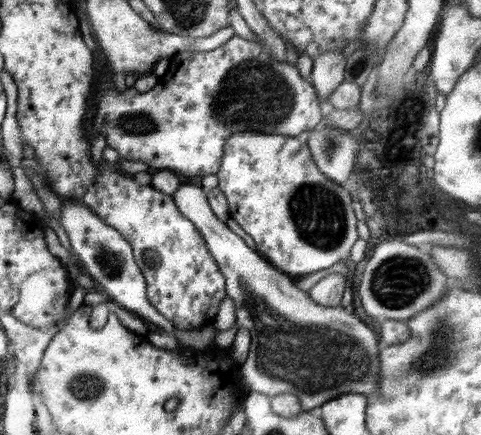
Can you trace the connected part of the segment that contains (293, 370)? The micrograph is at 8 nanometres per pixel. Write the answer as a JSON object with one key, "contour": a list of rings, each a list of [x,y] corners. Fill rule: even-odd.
{"contour":[[[180,185],[172,198],[178,210],[194,224],[205,240],[220,273],[225,277],[227,296],[235,305],[236,326],[218,331],[213,344],[222,350],[231,348],[239,328],[247,328],[250,331],[249,353],[239,368],[241,383],[246,388],[269,397],[284,393],[294,394],[299,398],[303,411],[308,412],[322,407],[326,401],[341,394],[358,393],[368,398],[378,390],[379,352],[382,344],[379,336],[376,336],[366,323],[351,310],[345,311],[340,306],[324,307],[312,301],[310,295],[298,288],[290,276],[274,268],[213,213],[207,193],[202,188],[196,185]]]}

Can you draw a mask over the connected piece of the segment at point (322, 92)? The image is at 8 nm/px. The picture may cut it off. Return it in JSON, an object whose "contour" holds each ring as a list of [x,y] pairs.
{"contour":[[[331,50],[313,59],[310,81],[317,92],[319,102],[328,100],[333,90],[344,80],[347,56]]]}

